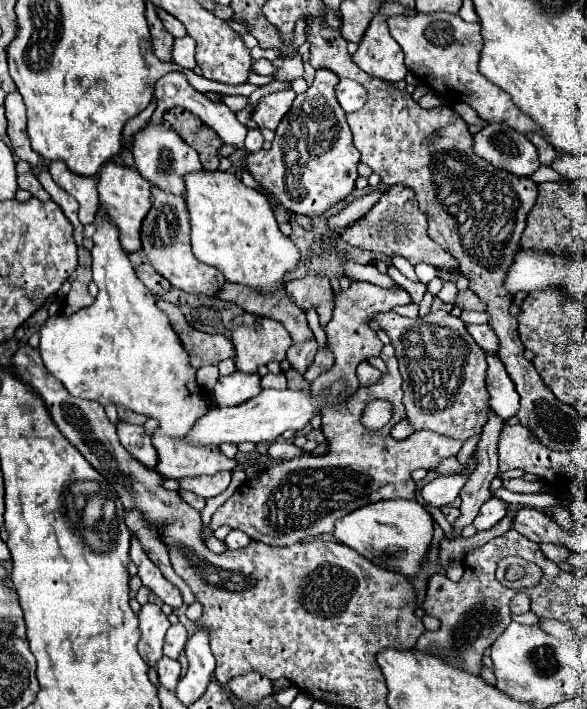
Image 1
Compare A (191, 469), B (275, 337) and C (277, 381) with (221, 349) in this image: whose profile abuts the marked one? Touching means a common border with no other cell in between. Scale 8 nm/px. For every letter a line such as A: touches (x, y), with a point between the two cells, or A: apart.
A: touches (175, 333)
B: touches (232, 347)
C: apart

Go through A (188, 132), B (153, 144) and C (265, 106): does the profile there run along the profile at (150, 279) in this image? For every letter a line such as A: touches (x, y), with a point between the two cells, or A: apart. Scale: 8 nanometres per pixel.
A: apart
B: apart
C: apart

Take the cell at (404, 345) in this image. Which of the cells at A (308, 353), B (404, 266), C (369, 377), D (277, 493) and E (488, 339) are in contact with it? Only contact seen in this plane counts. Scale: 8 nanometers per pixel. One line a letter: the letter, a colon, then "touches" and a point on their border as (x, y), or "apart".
A: apart
B: apart
C: apart
D: touches (401, 378)
E: touches (474, 340)

